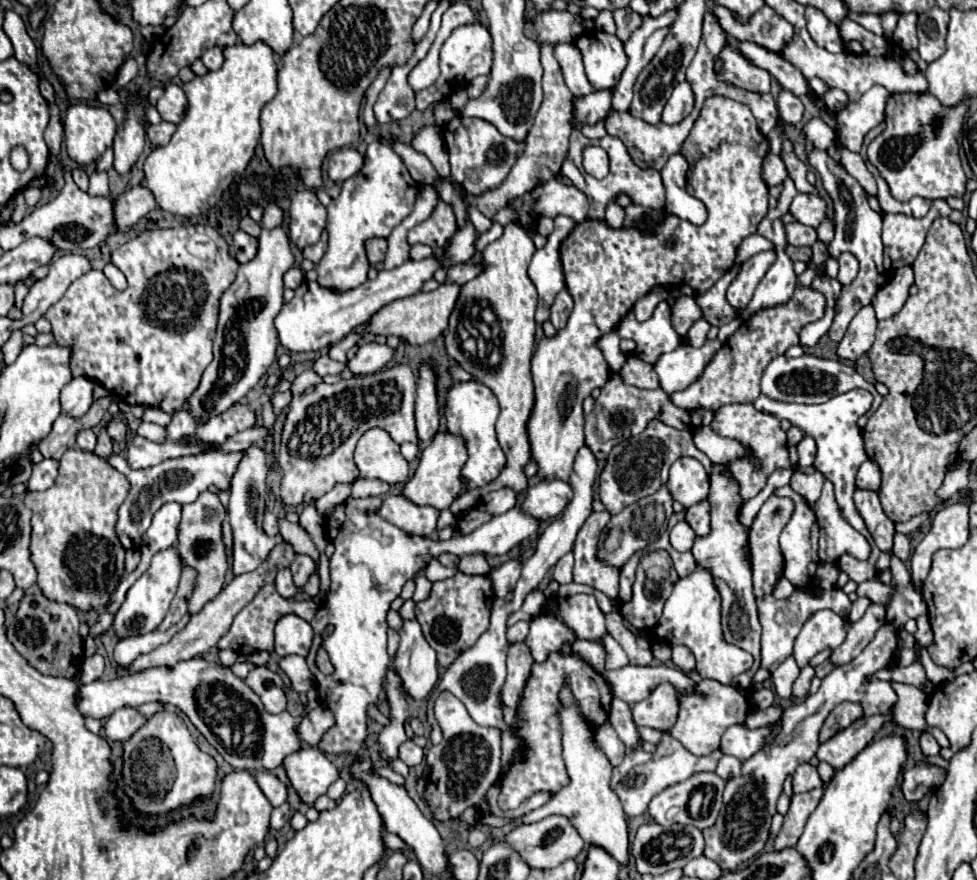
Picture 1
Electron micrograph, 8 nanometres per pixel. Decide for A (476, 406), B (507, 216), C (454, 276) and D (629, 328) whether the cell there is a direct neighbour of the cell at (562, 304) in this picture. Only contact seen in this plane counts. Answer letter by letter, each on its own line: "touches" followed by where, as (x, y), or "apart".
A: apart
B: apart
C: apart
D: apart

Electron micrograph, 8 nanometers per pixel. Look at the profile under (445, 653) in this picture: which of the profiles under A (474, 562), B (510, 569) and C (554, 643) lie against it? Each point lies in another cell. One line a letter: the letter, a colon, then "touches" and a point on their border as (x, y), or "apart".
A: touches (472, 574)
B: touches (491, 585)
C: apart

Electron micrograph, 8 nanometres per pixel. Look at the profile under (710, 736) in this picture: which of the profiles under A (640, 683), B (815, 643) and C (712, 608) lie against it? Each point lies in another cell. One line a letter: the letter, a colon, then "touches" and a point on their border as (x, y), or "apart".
A: touches (690, 693)
B: apart
C: touches (717, 681)

